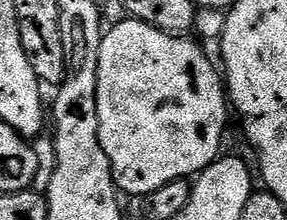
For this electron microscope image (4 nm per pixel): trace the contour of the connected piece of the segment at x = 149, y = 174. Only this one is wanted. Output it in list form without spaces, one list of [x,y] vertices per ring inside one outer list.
[[[126,19],[112,26],[102,36],[99,47],[99,71],[97,72],[97,106],[99,107],[99,143],[103,143],[103,151],[107,151],[107,159],[113,168],[113,178],[117,181],[117,188],[122,194],[130,193],[133,197],[148,198],[149,194],[159,191],[172,181],[183,181],[206,169],[216,161],[222,152],[221,140],[225,137],[225,105],[227,109],[227,89],[223,84],[222,74],[218,66],[209,62],[209,57],[185,35],[164,33],[142,21]]]

